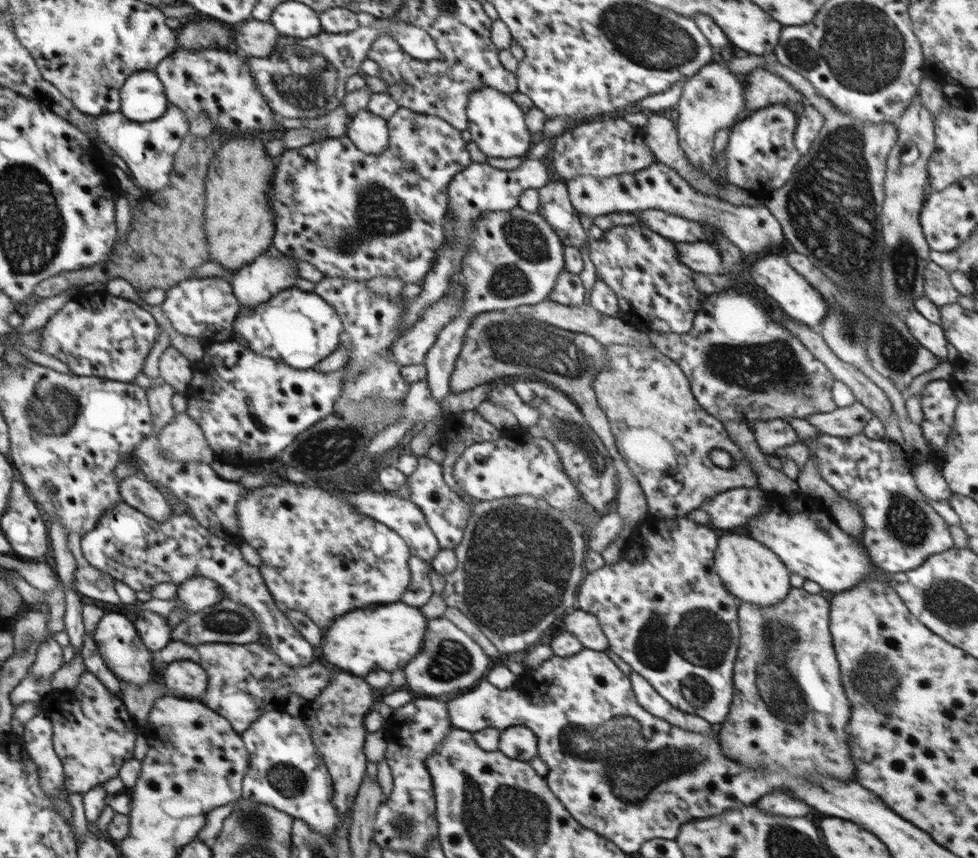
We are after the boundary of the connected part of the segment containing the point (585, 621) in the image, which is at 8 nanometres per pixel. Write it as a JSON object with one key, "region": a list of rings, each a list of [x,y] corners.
{"region":[[[571,609],[570,614],[563,616],[562,626],[558,626],[560,631],[574,634],[584,648],[596,651],[605,651],[610,648],[608,639],[602,631],[598,617],[582,609]]]}

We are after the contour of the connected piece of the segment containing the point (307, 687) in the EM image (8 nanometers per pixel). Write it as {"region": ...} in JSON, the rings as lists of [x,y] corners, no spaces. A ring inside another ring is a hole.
{"region":[[[173,640],[162,650],[153,651],[156,673],[163,665],[175,660],[198,661],[198,664],[211,668],[210,688],[205,692],[205,698],[200,701],[226,717],[238,733],[249,730],[262,713],[284,712],[288,696],[292,693],[304,697],[308,702],[313,701],[322,693],[330,679],[330,670],[324,664],[320,664],[320,661],[314,660],[314,664],[292,668],[286,666],[266,644],[258,642],[248,644],[212,642],[197,646]]]}

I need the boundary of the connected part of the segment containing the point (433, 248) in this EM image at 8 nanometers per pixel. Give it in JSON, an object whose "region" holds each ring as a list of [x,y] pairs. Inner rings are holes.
{"region":[[[399,107],[388,120],[389,138],[386,149],[381,154],[364,154],[354,145],[346,135],[340,138],[322,138],[304,147],[286,149],[275,164],[273,182],[270,183],[269,194],[266,200],[274,212],[275,235],[271,246],[275,246],[282,254],[293,257],[297,260],[310,262],[320,270],[326,277],[342,277],[346,279],[356,279],[366,281],[377,276],[398,277],[408,283],[423,284],[426,273],[432,269],[438,249],[442,247],[444,241],[444,225],[447,204],[448,204],[448,183],[462,170],[464,170],[472,160],[470,159],[467,143],[462,139],[462,133],[454,126],[448,124],[437,116],[430,116],[414,112],[409,108]]]}

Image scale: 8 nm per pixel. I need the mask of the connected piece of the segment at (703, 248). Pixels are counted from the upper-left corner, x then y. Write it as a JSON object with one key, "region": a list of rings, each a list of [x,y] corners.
{"region":[[[712,240],[709,242],[675,242],[682,263],[694,272],[702,274],[725,274],[722,257]]]}

